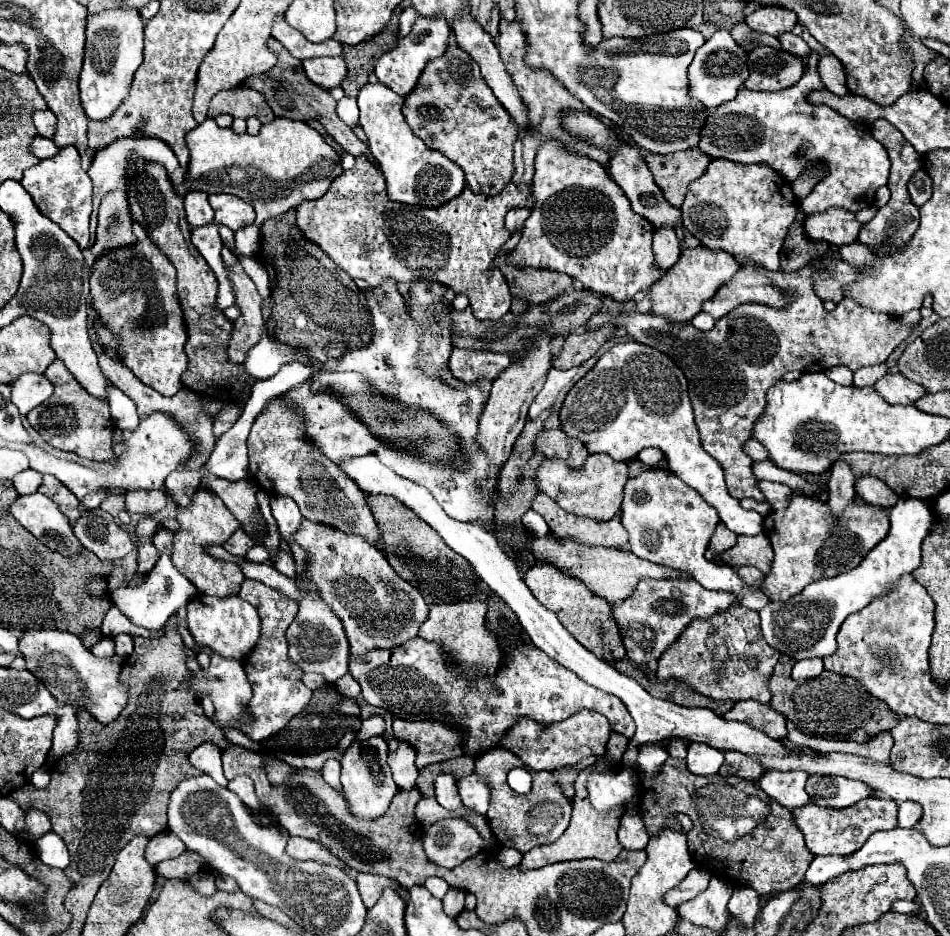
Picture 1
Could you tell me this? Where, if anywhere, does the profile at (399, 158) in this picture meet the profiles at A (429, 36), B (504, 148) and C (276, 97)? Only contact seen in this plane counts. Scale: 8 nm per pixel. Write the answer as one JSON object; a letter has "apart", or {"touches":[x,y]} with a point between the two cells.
{"A":{"touches":[391,89]},"B":{"touches":[428,146]},"C":{"touches":[369,150]}}

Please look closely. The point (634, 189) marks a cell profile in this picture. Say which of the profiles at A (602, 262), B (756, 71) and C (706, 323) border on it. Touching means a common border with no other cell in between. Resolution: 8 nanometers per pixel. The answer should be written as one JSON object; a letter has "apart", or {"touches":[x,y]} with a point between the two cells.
{"A":{"touches":[628,200]},"B":"apart","C":"apart"}

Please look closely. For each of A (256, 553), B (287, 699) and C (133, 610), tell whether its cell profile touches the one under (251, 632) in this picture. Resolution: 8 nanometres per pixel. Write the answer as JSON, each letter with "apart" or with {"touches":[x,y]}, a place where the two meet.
{"A":"apart","B":{"touches":[260,623]},"C":{"touches":[190,600]}}

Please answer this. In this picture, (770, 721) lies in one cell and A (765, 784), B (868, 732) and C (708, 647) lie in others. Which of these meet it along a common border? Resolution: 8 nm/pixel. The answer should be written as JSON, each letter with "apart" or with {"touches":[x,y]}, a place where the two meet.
{"A":"apart","B":{"touches":[778,712]},"C":{"touches":[752,699]}}

